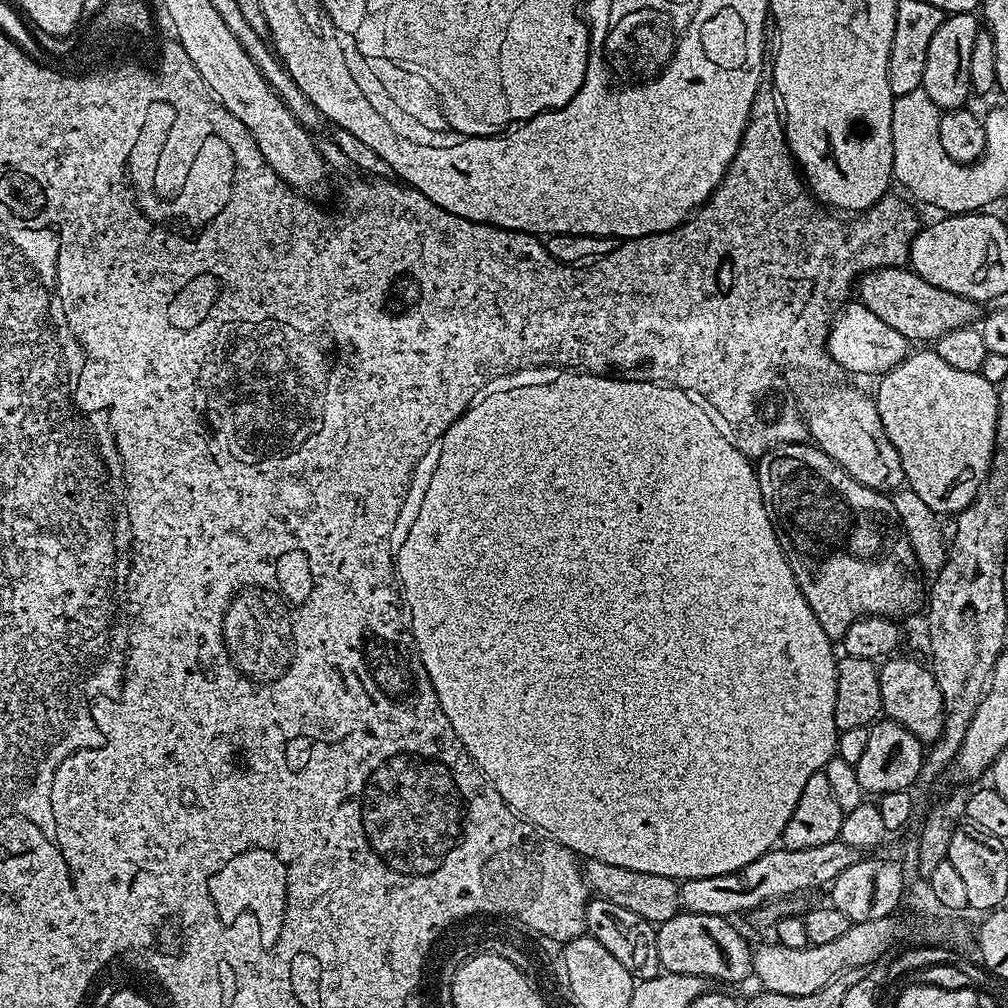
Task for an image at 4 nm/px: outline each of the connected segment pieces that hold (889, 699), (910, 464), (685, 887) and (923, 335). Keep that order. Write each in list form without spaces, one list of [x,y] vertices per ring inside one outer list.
[[[901,654],[885,659],[879,665],[880,689],[882,690],[882,712],[885,717],[898,722],[914,738],[921,742],[931,742],[940,737],[940,727],[944,725],[944,707],[931,667],[907,660]]]
[[[934,350],[928,352],[909,351],[908,357],[901,364],[894,366],[883,376],[879,377],[880,384],[874,391],[874,399],[876,409],[882,418],[882,426],[886,430],[886,434],[890,438],[890,442],[894,442],[894,450],[898,450],[898,458],[902,458],[902,470],[904,471],[904,479],[907,487],[914,490],[914,494],[918,494],[918,498],[922,498],[922,502],[926,502],[926,506],[933,514],[941,514],[940,512],[949,512],[955,514],[962,511],[966,506],[970,506],[970,502],[974,502],[974,498],[978,494],[978,490],[984,485],[984,479],[988,476],[990,470],[990,462],[994,454],[994,446],[996,445],[996,419],[998,418],[998,388],[995,383],[984,377],[980,372],[967,372],[966,370],[954,370],[954,366],[949,366],[947,362],[942,362],[942,358],[938,358],[938,354]]]
[[[840,839],[810,850],[790,850],[778,846],[730,874],[683,881],[679,885],[680,906],[691,913],[727,918],[740,912],[746,914],[773,901],[799,897],[799,892],[808,892],[811,888],[827,889],[838,874],[842,874],[842,870],[854,866],[854,862],[861,858],[861,853],[846,846],[846,842]]]
[[[908,266],[875,268],[872,272],[864,273],[858,281],[858,300],[859,303],[868,307],[870,314],[878,314],[878,318],[882,318],[882,322],[886,322],[886,326],[898,330],[898,334],[902,334],[910,342],[916,342],[916,340],[934,342],[950,330],[975,325],[982,316],[981,305],[977,301],[962,298],[958,294],[950,294],[950,290],[938,290],[938,286],[930,286],[930,282],[926,282]]]

